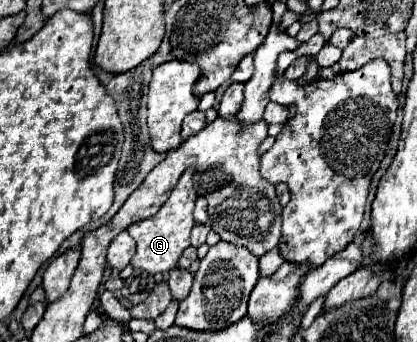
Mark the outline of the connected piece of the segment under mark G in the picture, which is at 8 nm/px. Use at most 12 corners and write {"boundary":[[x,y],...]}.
{"boundary":[[186,169],[160,211],[132,223],[134,269],[168,273],[186,247],[198,199]]}

